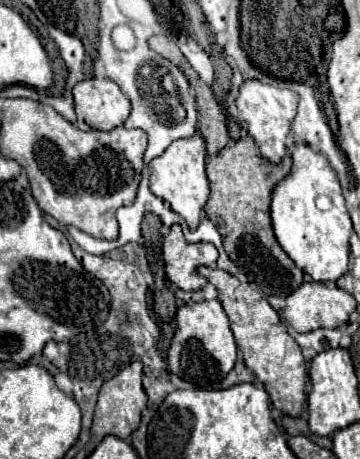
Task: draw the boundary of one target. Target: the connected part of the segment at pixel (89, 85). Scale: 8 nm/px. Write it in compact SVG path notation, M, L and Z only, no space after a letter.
M84 79L84 81L80 81L74 87L74 107L76 107L78 119L84 119L92 129L98 129L98 131L112 131L112 129L124 125L124 121L128 119L130 109L132 109L128 97L110 79Z

